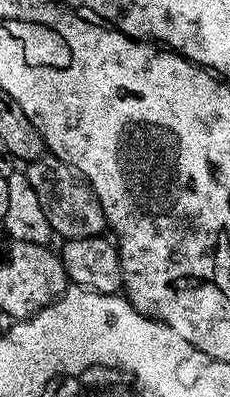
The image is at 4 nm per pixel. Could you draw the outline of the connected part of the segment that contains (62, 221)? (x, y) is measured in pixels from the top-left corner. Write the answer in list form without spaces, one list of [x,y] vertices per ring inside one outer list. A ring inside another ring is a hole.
[[[46,154],[39,160],[28,161],[27,175],[31,186],[37,188],[43,214],[47,214],[47,222],[51,222],[58,237],[61,236],[65,240],[91,238],[106,231],[103,206],[95,190],[89,185],[88,178],[79,170],[75,170],[67,162],[58,160],[52,154]]]

